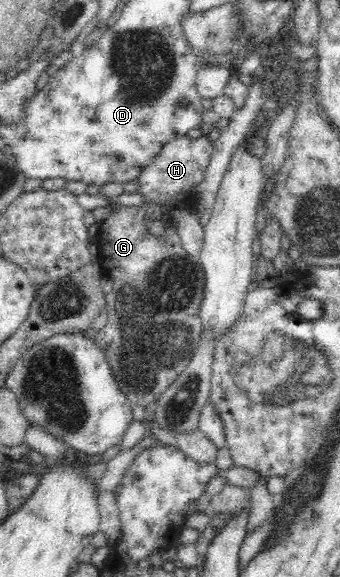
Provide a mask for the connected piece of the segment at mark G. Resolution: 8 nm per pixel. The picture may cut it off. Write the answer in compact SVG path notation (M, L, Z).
M145 204L137 205L136 207L121 206L116 211L111 212L111 215L102 221L100 224L99 235L97 236L97 247L99 248L97 258L101 267L105 273L105 277L113 280L113 290L106 295L106 311L108 313L108 320L103 329L98 330L93 335L94 344L99 349L103 350L106 355L107 361L111 366L114 373L115 381L119 386L119 389L127 396L127 399L133 406L141 405L141 407L150 410L155 402L161 397L161 394L177 379L177 376L187 367L189 361L195 351L197 351L197 345L200 343L202 335L202 321L198 316L199 306L205 299L205 274L200 261L197 257L191 256L181 244L181 237L178 235L177 229L171 223L166 223L163 234L159 236L153 236L149 234L149 228L147 223L159 219L159 217L166 217L166 208L159 206L159 204Z

